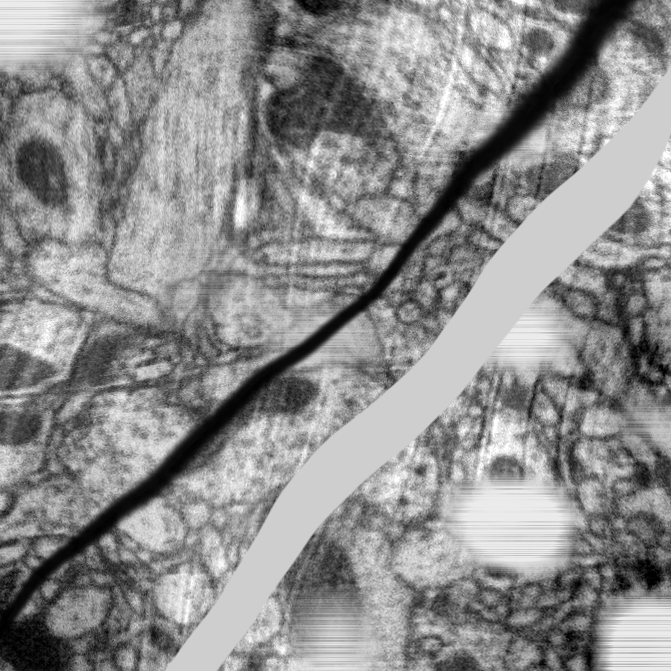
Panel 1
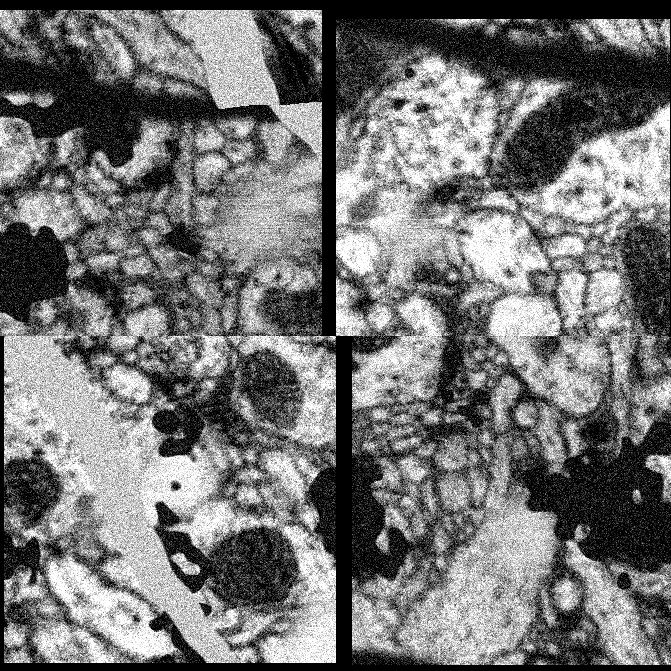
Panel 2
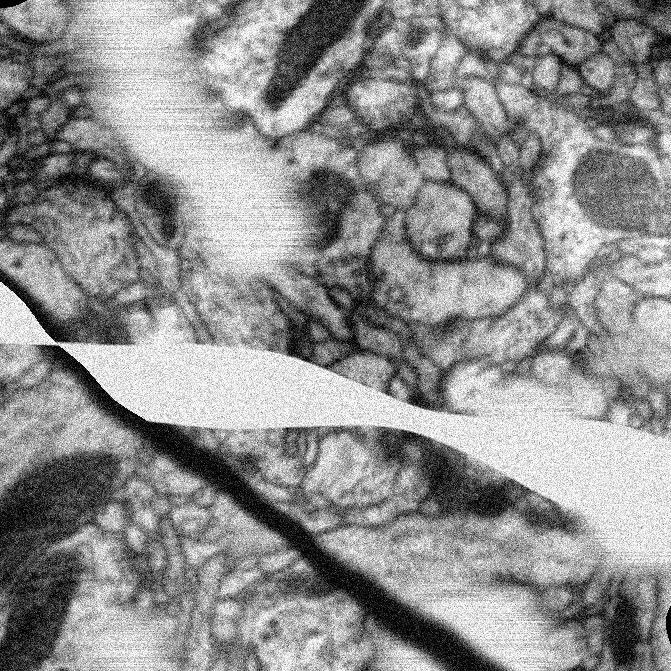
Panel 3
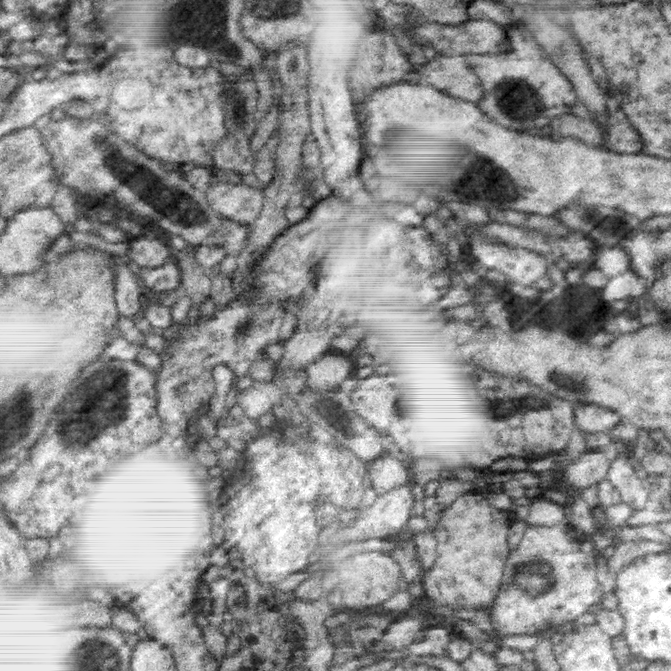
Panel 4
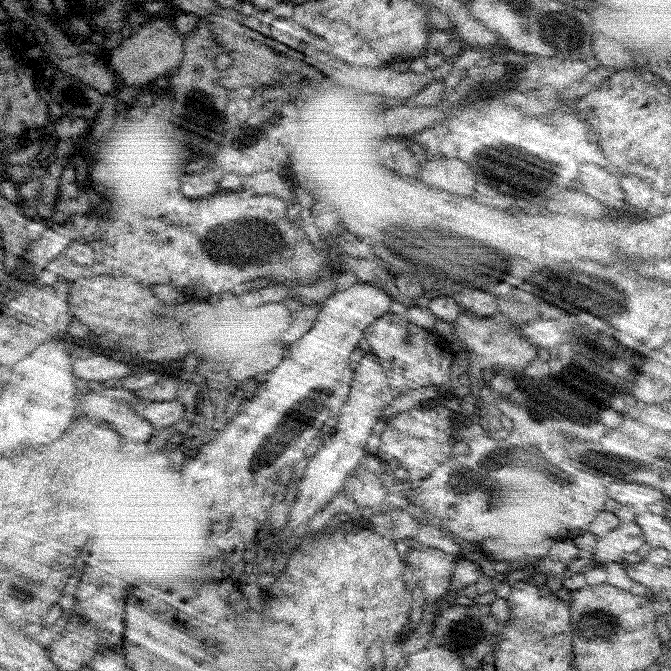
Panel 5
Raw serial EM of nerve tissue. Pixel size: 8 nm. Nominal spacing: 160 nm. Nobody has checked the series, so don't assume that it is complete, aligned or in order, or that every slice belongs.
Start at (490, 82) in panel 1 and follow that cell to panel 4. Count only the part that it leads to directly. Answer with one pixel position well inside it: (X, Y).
(448, 74)

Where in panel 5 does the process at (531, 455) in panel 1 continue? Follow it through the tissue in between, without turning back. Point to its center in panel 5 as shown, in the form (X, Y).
(535, 655)

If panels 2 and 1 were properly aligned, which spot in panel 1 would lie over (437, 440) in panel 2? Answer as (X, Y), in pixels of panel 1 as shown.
(120, 31)

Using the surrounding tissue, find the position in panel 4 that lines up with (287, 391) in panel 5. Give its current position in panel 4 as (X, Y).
(257, 285)

